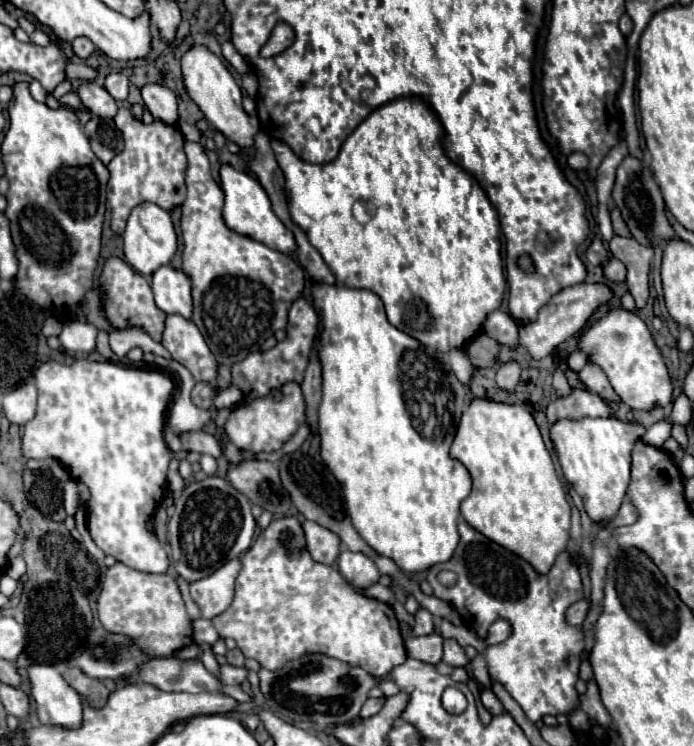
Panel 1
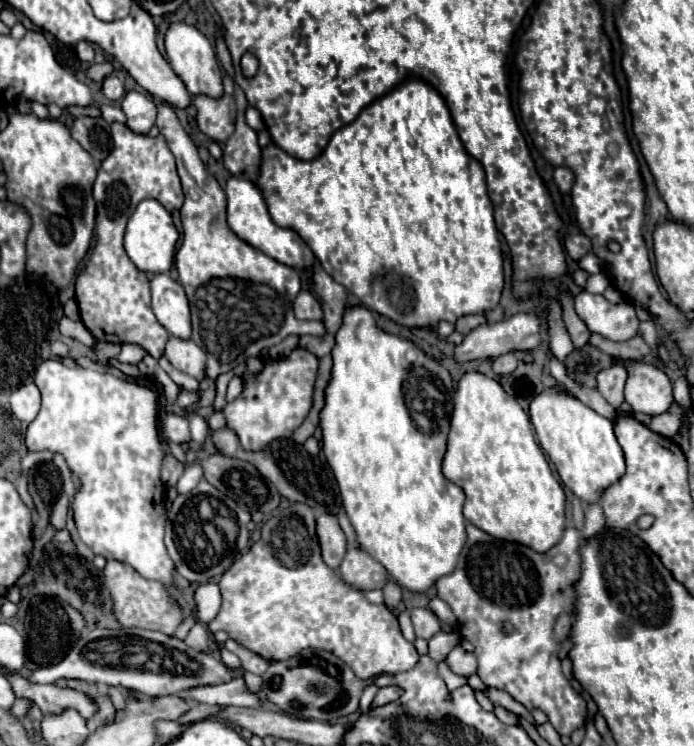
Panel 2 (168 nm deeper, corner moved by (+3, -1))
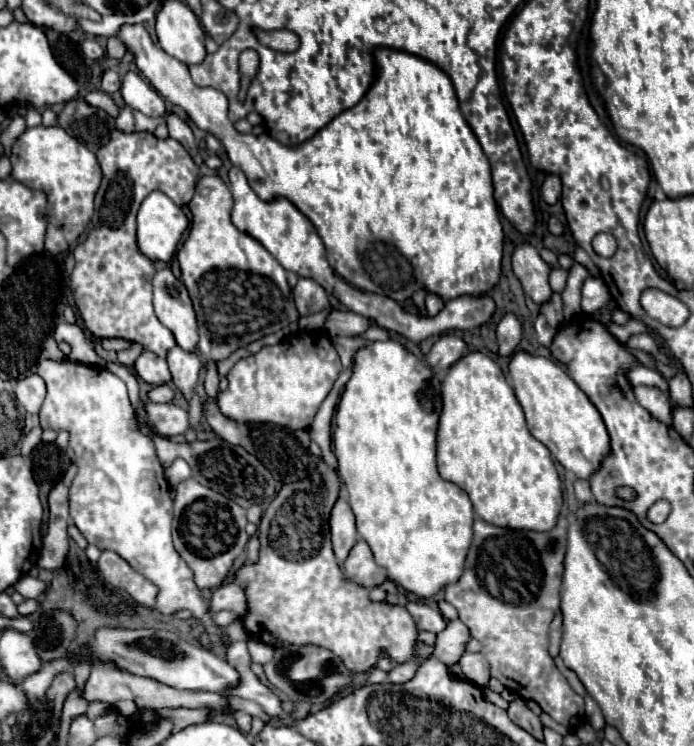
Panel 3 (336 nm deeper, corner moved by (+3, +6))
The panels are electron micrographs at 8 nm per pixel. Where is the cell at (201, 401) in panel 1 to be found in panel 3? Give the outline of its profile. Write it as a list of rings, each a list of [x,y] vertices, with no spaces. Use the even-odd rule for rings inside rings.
[[[158,385],[148,393],[150,401],[156,403],[170,403],[174,399],[174,387],[172,385]]]

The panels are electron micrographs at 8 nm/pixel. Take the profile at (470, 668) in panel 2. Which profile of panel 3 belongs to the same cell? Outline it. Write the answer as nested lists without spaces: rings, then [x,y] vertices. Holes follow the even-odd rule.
[[[466,651],[460,661],[458,661],[462,673],[472,681],[476,683],[478,687],[484,687],[490,679],[490,671],[488,671],[488,661],[484,659],[482,653],[470,653]]]

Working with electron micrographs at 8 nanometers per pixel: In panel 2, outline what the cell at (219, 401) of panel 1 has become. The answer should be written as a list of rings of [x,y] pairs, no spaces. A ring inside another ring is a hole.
[[[234,376],[228,384],[228,392],[226,392],[226,402],[232,402],[244,388],[244,380],[240,376]]]

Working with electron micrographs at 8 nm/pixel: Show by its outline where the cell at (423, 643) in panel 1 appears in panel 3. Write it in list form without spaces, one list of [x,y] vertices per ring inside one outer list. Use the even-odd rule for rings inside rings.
[[[454,619],[448,623],[444,631],[438,633],[434,645],[434,657],[438,657],[444,665],[450,667],[458,663],[458,657],[464,653],[468,641],[470,641],[470,633],[466,625],[460,619]]]

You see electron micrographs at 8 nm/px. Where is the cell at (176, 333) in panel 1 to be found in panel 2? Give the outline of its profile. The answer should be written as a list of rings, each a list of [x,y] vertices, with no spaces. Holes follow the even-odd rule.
[[[170,336],[164,356],[176,370],[194,376],[196,380],[204,380],[206,354],[192,340],[180,340]]]

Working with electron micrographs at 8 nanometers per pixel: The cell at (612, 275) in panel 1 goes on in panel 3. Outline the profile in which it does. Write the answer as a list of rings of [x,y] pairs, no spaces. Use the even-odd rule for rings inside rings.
[[[552,269],[550,272],[549,283],[554,292],[562,292],[566,286],[568,272],[564,269]]]

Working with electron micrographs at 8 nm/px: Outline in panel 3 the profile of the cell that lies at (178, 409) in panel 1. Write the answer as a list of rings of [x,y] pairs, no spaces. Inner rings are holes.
[[[144,351],[136,363],[134,363],[136,373],[150,385],[164,385],[172,381],[172,375],[168,371],[168,363],[166,359],[160,359],[158,355],[154,355],[152,351]]]

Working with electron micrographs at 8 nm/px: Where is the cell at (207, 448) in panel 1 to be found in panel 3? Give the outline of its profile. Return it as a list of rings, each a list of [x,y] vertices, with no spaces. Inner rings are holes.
[[[146,403],[148,423],[158,435],[174,437],[188,429],[188,413],[174,403]]]

